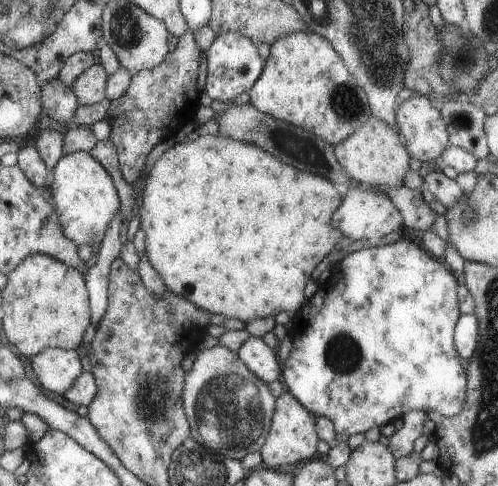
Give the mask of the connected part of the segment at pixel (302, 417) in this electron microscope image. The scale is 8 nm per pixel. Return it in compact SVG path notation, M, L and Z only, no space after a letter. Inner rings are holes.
M285 390L277 397L269 437L265 440L265 445L262 445L258 451L265 467L277 469L279 466L287 466L300 460L311 460L311 456L315 454L315 444L317 444L315 430L316 426L313 426L311 413Z

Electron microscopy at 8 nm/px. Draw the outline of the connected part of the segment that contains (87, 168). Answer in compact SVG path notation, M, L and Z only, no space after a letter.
M81 150L63 154L50 169L48 189L51 192L57 222L60 222L66 238L77 247L81 244L99 246L105 230L108 230L109 220L115 216L117 206L120 206L113 182L101 164Z

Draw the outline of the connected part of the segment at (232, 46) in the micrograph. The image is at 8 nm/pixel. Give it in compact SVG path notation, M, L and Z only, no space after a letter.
M235 32L215 36L205 54L207 78L204 93L212 100L228 103L243 92L248 92L263 69L263 60L259 58L257 46L253 42Z

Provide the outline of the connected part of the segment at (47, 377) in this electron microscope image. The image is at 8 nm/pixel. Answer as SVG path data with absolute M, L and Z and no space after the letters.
M45 348L31 357L37 382L49 392L63 395L82 372L76 349Z

